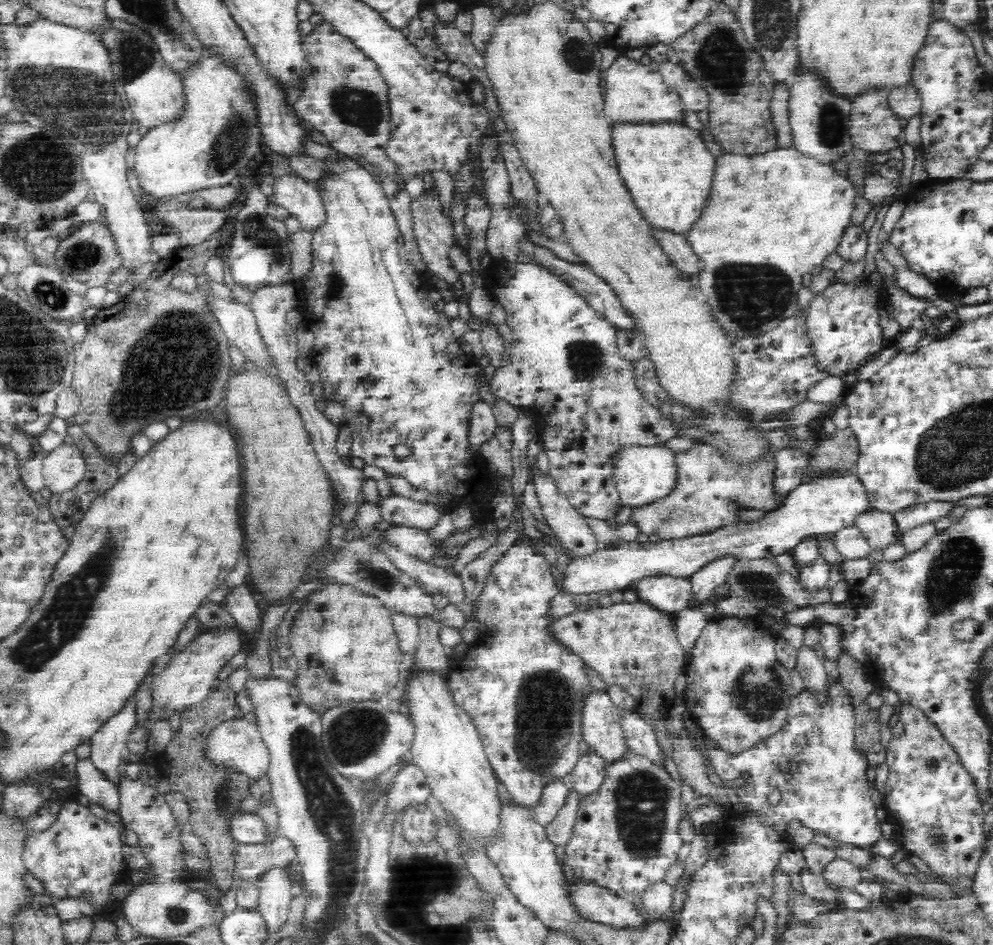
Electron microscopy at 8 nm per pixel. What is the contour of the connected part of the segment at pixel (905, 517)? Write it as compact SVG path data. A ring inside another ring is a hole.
M934 501L922 504L912 504L894 514L894 521L900 527L900 533L907 532L916 526L935 523L940 518L949 516L950 510L954 508L951 502Z

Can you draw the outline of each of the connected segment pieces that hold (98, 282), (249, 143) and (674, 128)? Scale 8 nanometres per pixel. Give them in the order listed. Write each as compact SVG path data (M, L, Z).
M104 216L99 220L77 224L69 235L62 236L62 239L59 239L54 260L66 278L78 280L87 288L109 286L108 280L110 280L112 272L123 265L119 249Z
M204 48L202 57L188 69L178 73L184 90L184 107L181 114L164 125L152 126L135 147L134 171L142 192L155 201L170 196L186 195L201 189L233 184L240 171L254 164L254 156L260 154L262 136L260 113L256 107L255 92L250 89L246 75L238 73L236 65L226 61L220 53Z
M674 123L616 124L612 126L612 142L620 177L642 216L654 229L687 236L708 204L716 164L715 156L700 137L700 131Z

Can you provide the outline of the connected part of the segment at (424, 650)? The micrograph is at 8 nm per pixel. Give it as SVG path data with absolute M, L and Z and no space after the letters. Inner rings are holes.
M429 614L418 616L417 621L420 642L414 657L416 667L440 673L444 677L448 676L452 665L450 664L450 658L448 658L447 648L438 639L440 624Z

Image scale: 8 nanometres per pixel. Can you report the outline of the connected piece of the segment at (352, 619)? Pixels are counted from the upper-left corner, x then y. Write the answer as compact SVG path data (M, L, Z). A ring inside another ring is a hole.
M330 583L313 591L308 596L308 602L294 616L290 634L285 640L300 664L294 685L304 704L318 713L351 701L380 700L398 684L406 659L401 653L389 608L378 598L364 595L348 584Z

